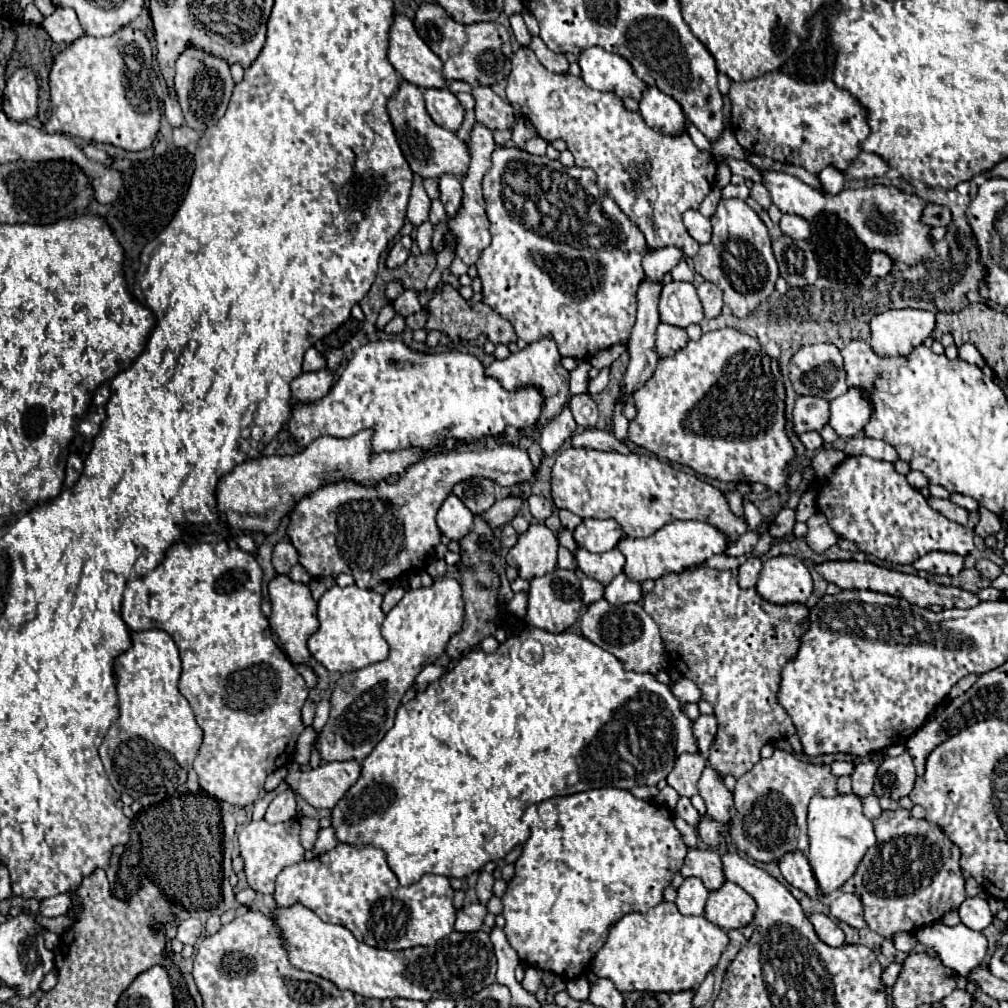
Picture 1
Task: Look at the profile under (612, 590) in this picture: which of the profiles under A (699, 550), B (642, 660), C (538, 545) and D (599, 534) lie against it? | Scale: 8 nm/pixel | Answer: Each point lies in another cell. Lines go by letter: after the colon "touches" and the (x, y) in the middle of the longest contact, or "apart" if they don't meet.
A: touches (631, 579)
B: touches (620, 604)
C: apart
D: apart

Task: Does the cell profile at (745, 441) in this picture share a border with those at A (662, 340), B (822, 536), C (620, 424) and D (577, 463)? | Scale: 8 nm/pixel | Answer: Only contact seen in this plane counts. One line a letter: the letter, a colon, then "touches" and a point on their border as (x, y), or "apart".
A: touches (675, 351)
B: apart
C: touches (627, 430)
D: touches (664, 460)

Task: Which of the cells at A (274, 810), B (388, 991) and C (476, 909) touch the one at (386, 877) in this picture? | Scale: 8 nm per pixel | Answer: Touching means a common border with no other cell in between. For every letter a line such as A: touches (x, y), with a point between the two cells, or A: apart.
A: apart
B: touches (355, 936)
C: touches (455, 920)

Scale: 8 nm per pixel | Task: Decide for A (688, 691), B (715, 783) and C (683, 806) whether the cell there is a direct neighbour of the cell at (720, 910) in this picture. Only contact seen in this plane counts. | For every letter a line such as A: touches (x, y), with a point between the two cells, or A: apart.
A: apart
B: apart
C: apart

